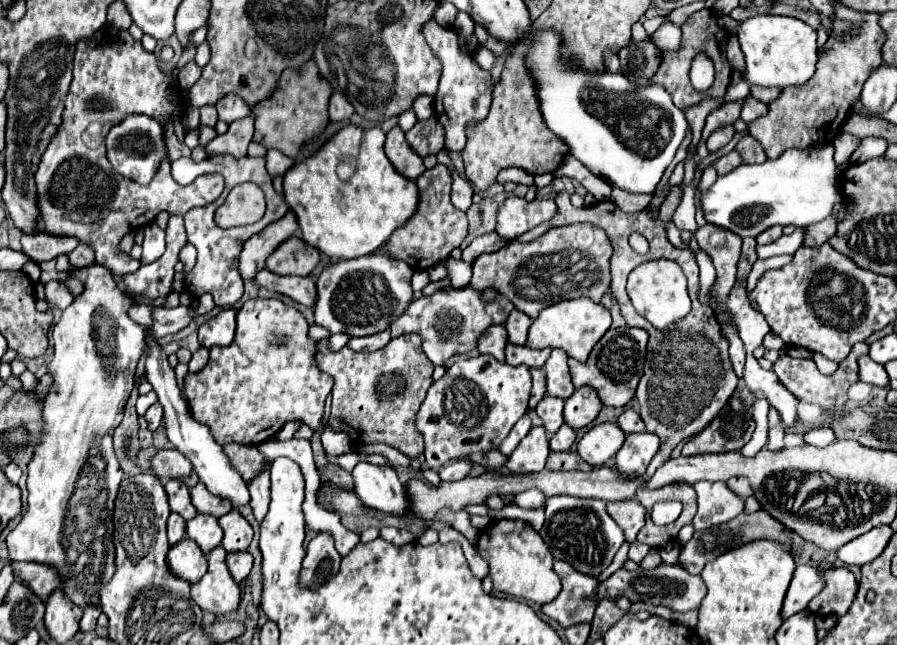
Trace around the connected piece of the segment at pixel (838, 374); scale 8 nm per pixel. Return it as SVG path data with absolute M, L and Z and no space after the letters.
M855 343L851 353L847 355L847 359L843 359L843 363L839 363L839 369L833 375L823 375L819 373L817 365L813 363L813 359L793 359L789 355L781 355L775 363L773 363L773 371L777 375L777 379L799 399L811 401L815 405L819 405L821 409L831 409L835 405L837 395L845 393L849 389L851 383L855 383L857 377L857 357L861 357L863 353L869 353L869 345L865 343Z

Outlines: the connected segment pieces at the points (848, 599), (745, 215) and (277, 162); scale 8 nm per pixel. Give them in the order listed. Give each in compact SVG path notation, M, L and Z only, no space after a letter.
M839 565L825 573L825 587L809 603L809 611L815 615L845 615L857 593L857 581L853 573Z
M831 143L809 149L789 149L781 157L759 165L739 165L737 171L717 177L707 191L699 191L699 205L707 223L739 237L757 237L773 225L807 227L819 223L841 201L843 195Z
M269 149L269 153L267 153L267 171L269 171L271 177L273 175L283 175L293 165L295 165L295 161L291 157L283 155L277 149Z

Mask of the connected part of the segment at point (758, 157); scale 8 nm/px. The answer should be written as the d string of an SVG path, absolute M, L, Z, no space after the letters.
M743 137L737 145L735 151L739 151L739 155L743 157L743 163L753 163L753 161L765 161L765 151L761 147L759 141L755 141L753 137Z

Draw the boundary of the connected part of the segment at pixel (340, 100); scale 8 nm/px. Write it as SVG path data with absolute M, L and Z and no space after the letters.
M333 93L329 99L329 117L331 121L343 121L349 119L355 113L355 109L351 107L351 103L347 103L347 99L339 93Z

